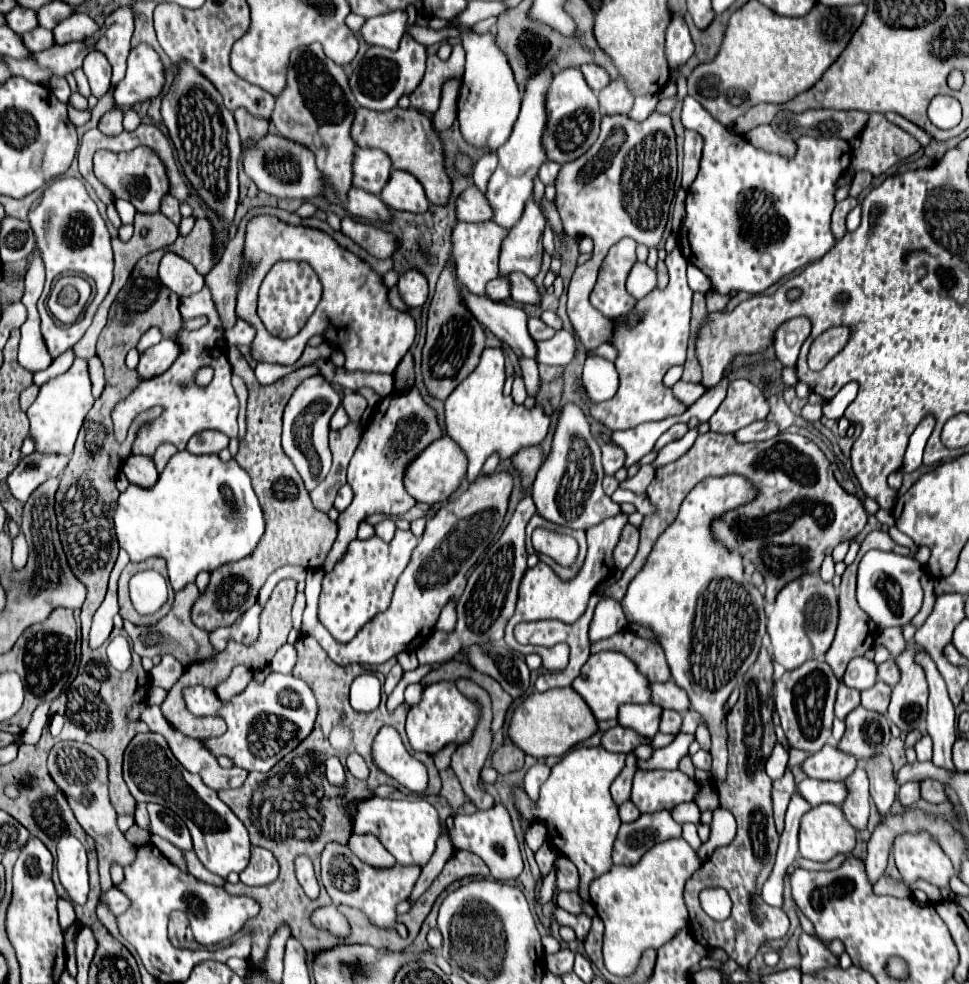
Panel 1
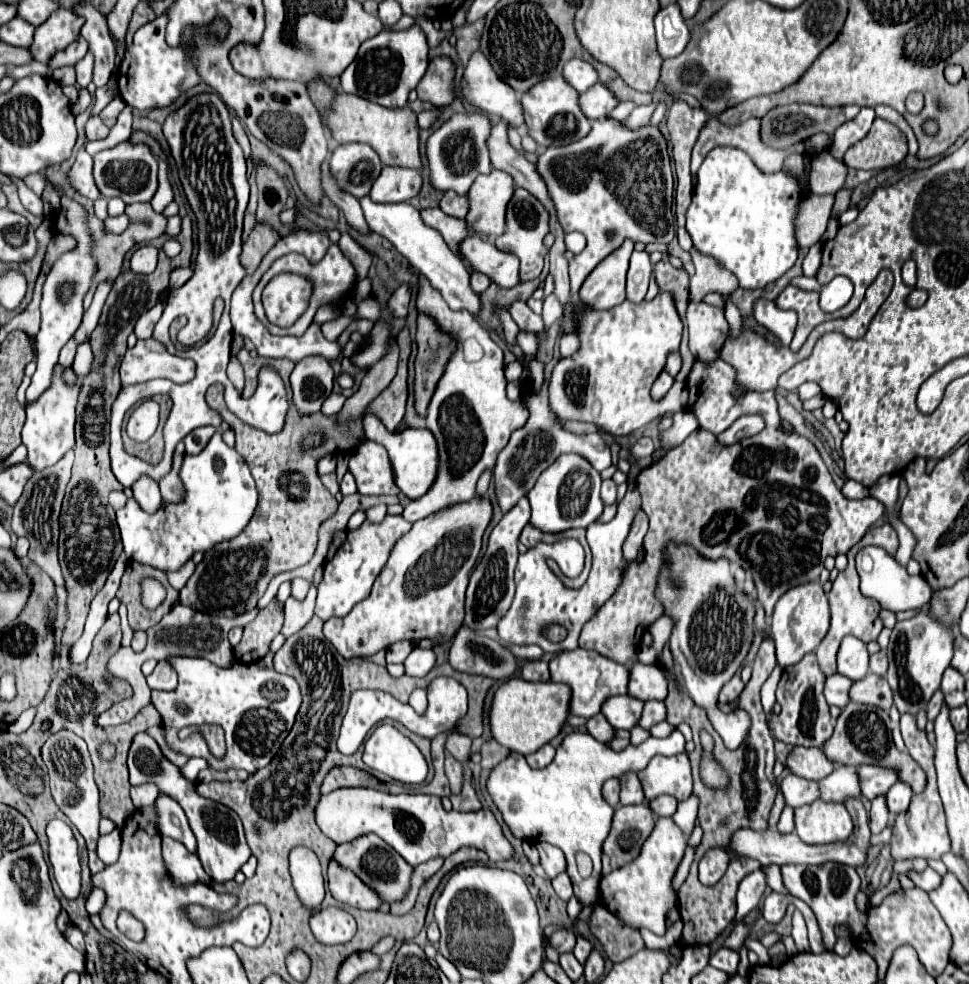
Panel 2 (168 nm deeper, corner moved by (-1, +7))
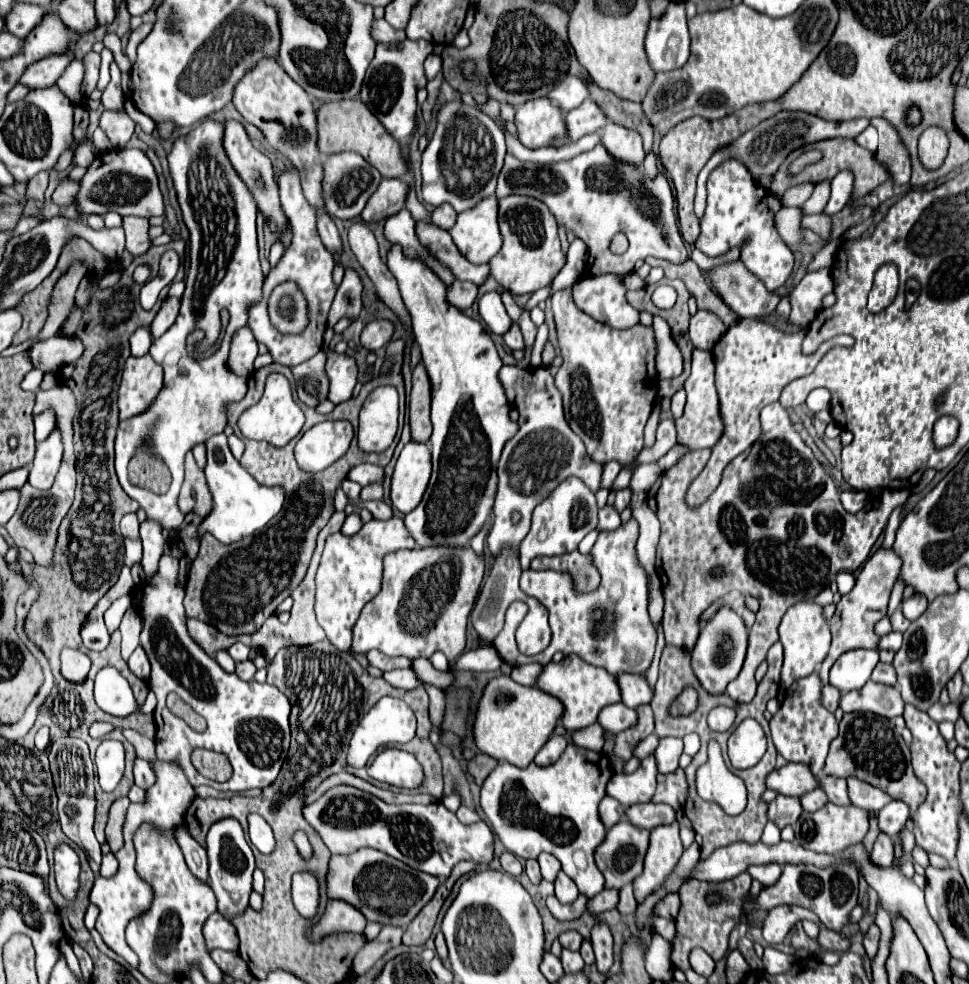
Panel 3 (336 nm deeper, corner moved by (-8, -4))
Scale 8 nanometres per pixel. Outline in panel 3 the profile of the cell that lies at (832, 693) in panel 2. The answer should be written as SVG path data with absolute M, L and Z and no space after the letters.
M824 685L822 687L822 703L828 711L836 711L838 709L838 703L840 703L840 691L832 685Z

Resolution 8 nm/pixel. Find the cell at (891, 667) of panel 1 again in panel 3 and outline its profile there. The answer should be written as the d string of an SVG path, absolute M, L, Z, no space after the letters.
M878 663L872 671L872 681L884 683L884 685L896 685L896 671L888 663Z

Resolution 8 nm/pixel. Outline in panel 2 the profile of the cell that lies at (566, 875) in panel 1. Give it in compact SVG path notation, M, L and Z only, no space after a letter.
M537 842L535 848L539 850L539 860L541 860L541 866L545 870L545 874L549 878L555 878L557 874L565 872L567 870L567 864L565 864L565 856L559 848L547 844L547 842Z

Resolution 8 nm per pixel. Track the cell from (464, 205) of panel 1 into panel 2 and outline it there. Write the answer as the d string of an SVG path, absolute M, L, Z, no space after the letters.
M447 190L439 202L439 208L453 216L453 218L465 218L467 212L469 212L469 204L467 204L467 198L465 196L457 196L453 190Z

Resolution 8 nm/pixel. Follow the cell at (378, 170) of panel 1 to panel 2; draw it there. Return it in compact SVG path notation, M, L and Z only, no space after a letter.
M341 144L331 152L329 170L341 190L363 198L381 172L381 160L367 144Z

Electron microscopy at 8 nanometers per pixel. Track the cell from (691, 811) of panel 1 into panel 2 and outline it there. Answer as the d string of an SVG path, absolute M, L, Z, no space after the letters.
M659 796L657 800L647 800L655 816L673 816L677 810L677 800L673 796Z

